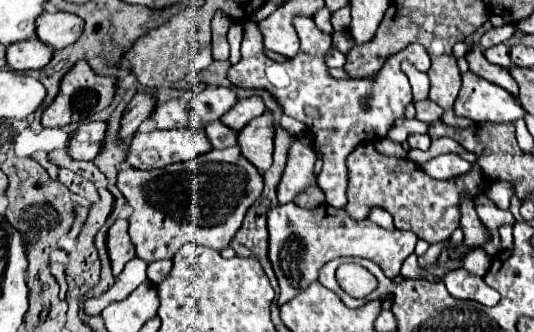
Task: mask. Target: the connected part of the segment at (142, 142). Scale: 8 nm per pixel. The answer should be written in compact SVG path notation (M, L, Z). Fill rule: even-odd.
M153 130L137 132L131 140L127 162L135 168L163 168L167 164L191 160L213 150L205 132L183 130Z

